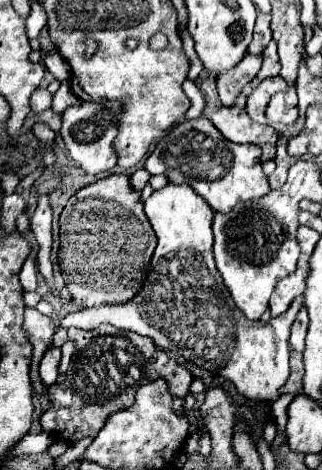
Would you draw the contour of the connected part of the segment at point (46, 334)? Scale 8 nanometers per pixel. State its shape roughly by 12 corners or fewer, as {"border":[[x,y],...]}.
{"border":[[25,307],[23,331],[33,343],[31,379],[41,395],[39,361],[53,339],[47,315]]}

